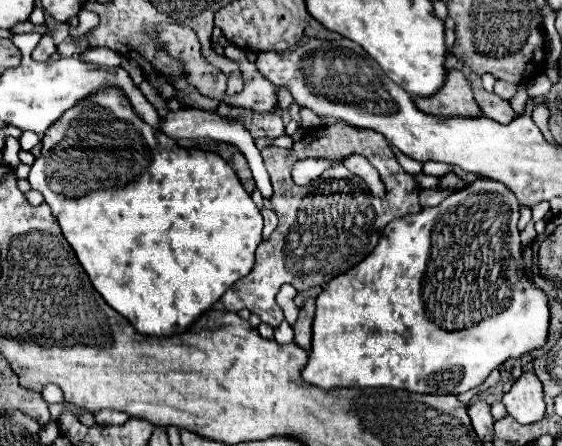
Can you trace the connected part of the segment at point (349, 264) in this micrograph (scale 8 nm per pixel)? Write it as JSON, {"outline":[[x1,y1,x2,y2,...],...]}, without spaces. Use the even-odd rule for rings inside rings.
{"outline":[[333,124,311,130,305,138,295,142,291,150,267,146,261,150,261,156,275,190,271,196,271,206,279,218,279,224,269,240,259,244,253,270,243,280,235,282,221,300,227,310,239,312,241,308,247,308,265,324,277,328,281,324,281,308,275,302,275,294,279,292,281,284,291,282,295,284,297,292,305,292,351,270,373,252,379,234,389,220,421,210,421,188,411,174,401,170,385,136,371,130,351,128,347,124],[351,154,365,156,379,170,387,188,385,198,375,198,363,180,351,176,349,170,343,170,339,160],[305,158,325,158,333,162,333,166,311,184,297,186,291,178,291,168,297,160]]}

